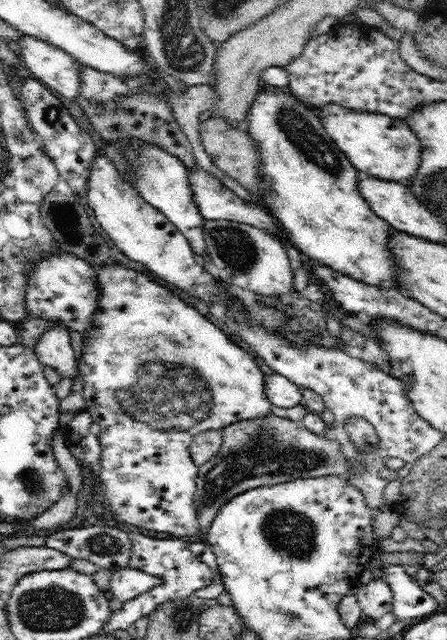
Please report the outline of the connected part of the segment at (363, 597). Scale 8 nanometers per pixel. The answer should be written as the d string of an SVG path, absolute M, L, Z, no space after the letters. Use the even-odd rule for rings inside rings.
M374 578L369 583L358 584L355 590L362 613L371 617L373 621L379 620L386 613L391 612L393 596L391 588L385 578Z

